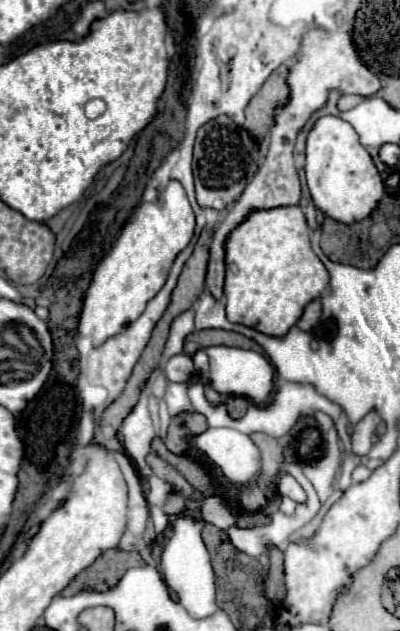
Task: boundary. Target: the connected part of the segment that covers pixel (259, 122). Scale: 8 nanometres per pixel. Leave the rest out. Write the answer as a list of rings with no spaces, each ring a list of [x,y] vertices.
[[[279,66],[261,86],[261,90],[251,98],[251,102],[245,108],[245,128],[257,136],[263,138],[267,126],[273,122],[271,114],[279,104],[287,102],[289,96],[289,88],[285,84],[285,76],[287,76],[287,66]]]

